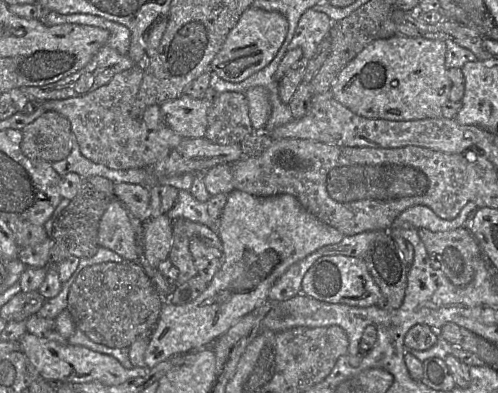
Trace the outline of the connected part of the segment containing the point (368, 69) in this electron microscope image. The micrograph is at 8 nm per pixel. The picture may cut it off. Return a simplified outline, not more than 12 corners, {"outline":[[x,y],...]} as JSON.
{"outline":[[375,40],[333,96],[369,119],[440,118],[443,40]]}

